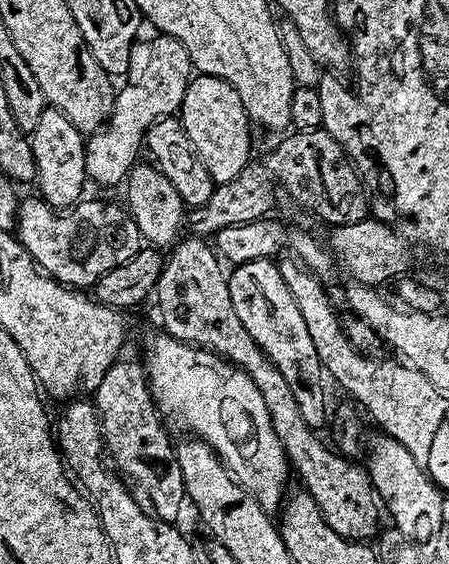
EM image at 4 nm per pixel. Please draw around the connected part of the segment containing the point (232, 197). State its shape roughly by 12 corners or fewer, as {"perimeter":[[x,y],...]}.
{"perimeter":[[323,127],[292,130],[185,215],[191,235],[263,220],[276,180],[328,226],[366,185]]}

